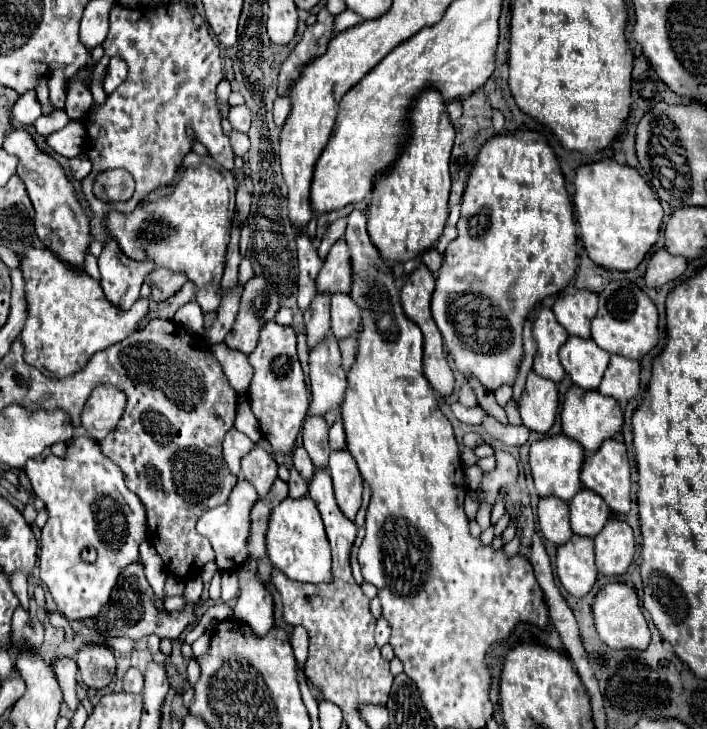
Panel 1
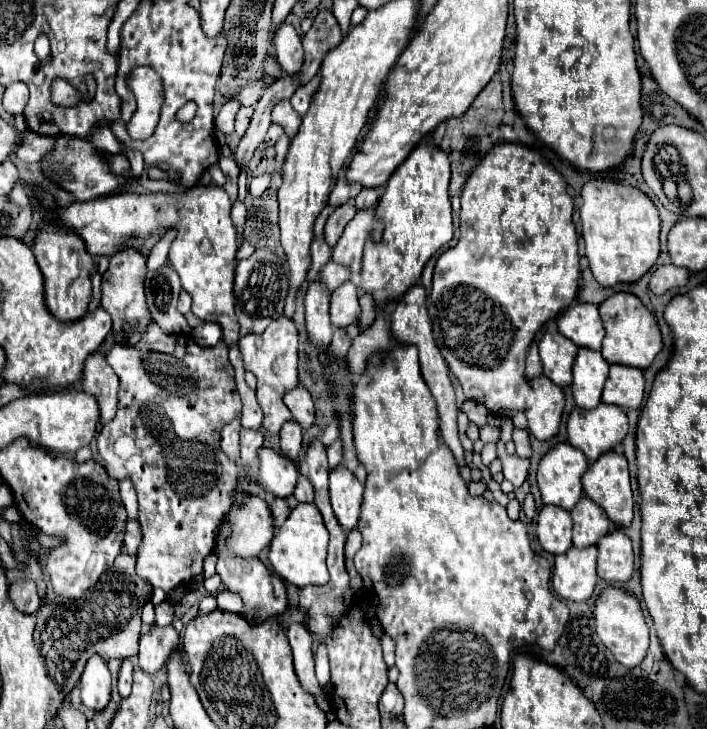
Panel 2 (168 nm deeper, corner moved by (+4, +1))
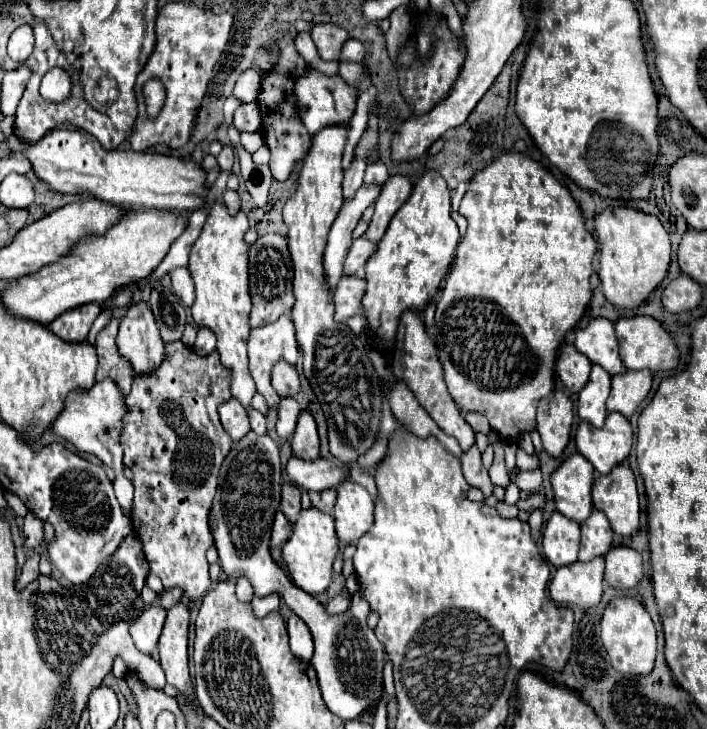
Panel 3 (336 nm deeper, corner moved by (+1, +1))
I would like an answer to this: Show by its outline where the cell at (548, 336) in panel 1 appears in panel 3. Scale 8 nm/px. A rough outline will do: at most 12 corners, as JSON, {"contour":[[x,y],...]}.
{"contour":[[563,345],[555,371],[571,393],[589,379],[591,363],[573,345]]}

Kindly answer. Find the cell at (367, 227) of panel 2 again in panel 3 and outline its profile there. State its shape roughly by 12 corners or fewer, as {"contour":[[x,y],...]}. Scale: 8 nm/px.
{"contour":[[413,181],[385,183],[365,239],[379,241],[391,217],[409,199]]}

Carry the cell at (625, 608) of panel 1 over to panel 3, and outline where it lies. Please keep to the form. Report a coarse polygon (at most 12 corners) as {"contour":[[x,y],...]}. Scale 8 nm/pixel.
{"contour":[[635,597],[603,611],[613,669],[649,675],[657,633]]}

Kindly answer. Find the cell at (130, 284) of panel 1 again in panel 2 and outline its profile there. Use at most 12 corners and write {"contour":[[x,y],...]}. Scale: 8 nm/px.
{"contour":[[112,255],[102,275],[102,307],[118,341],[130,345],[150,323],[146,257]]}

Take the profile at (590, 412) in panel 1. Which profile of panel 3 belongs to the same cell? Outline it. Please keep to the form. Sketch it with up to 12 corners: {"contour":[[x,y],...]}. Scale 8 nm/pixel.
{"contour":[[621,413],[601,429],[581,423],[577,451],[601,473],[629,457],[633,429]]}

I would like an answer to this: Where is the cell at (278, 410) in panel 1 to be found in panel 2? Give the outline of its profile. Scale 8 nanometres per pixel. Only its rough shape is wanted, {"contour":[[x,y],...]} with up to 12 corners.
{"contour":[[278,317],[240,339],[244,369],[258,379],[262,431],[292,419],[286,391],[298,387],[298,333]]}

